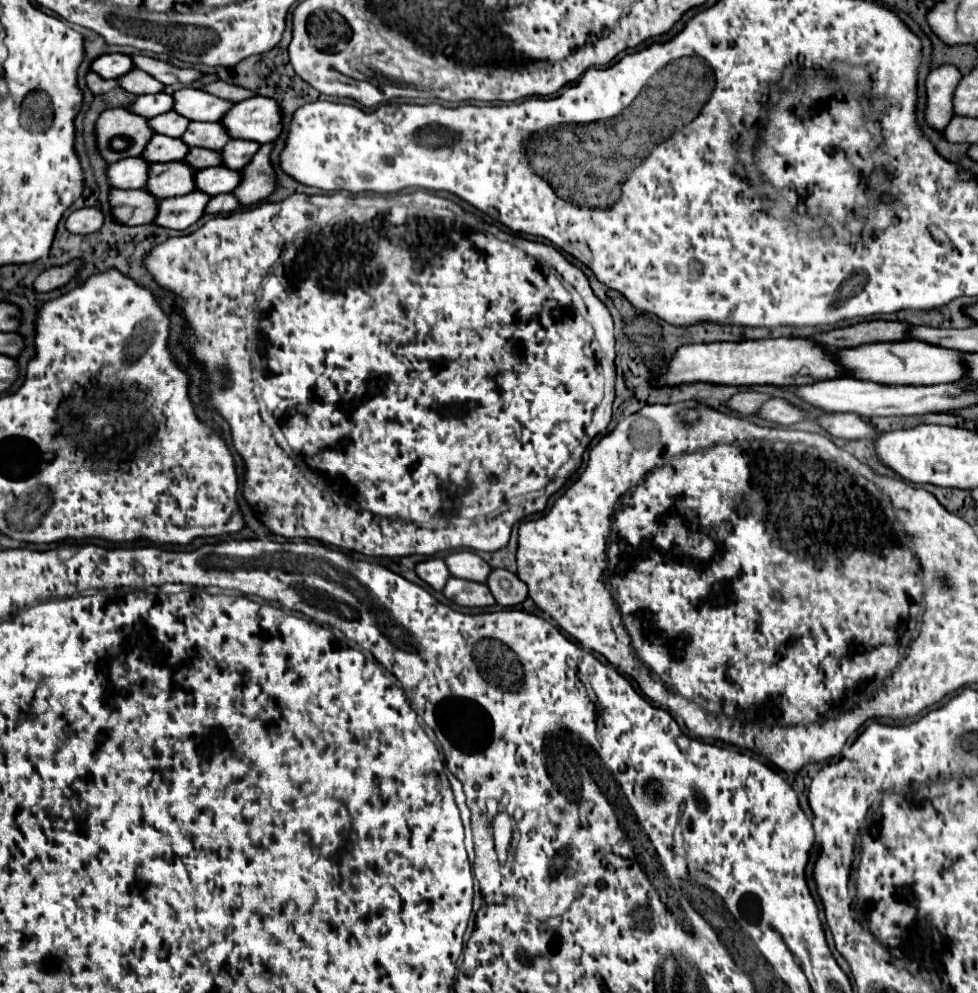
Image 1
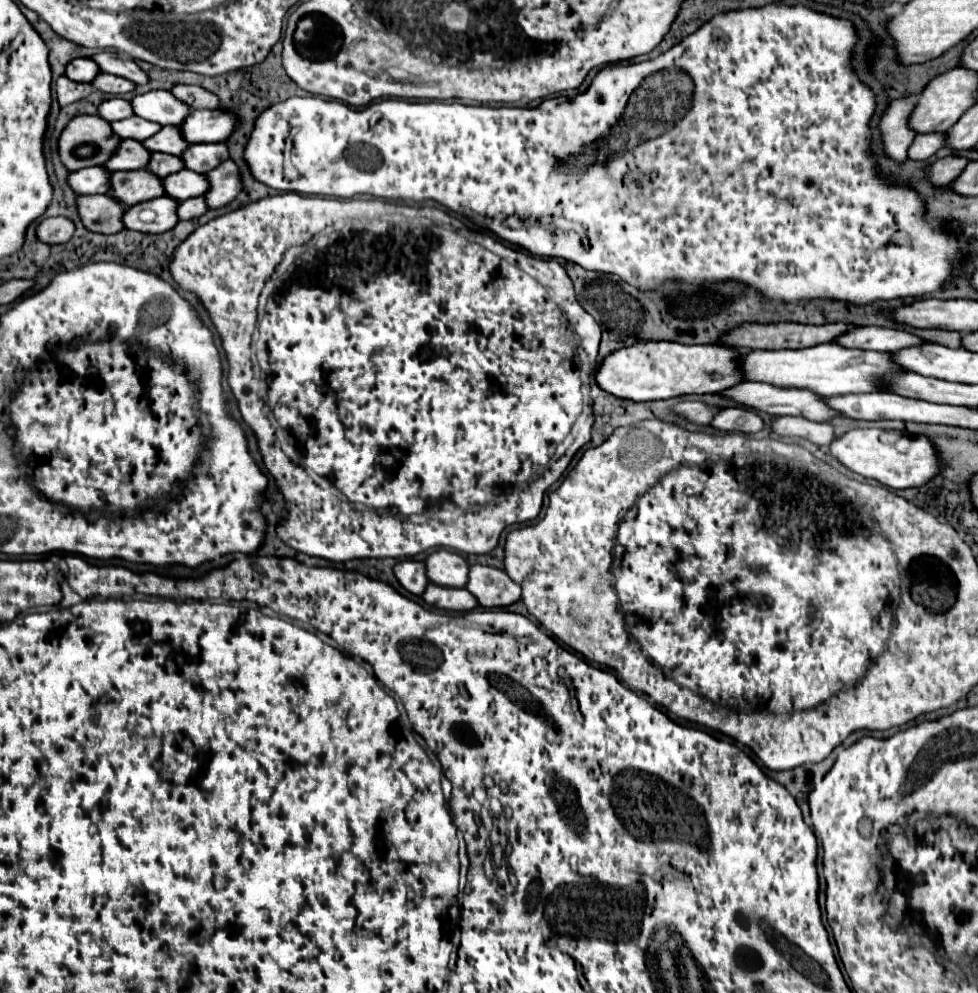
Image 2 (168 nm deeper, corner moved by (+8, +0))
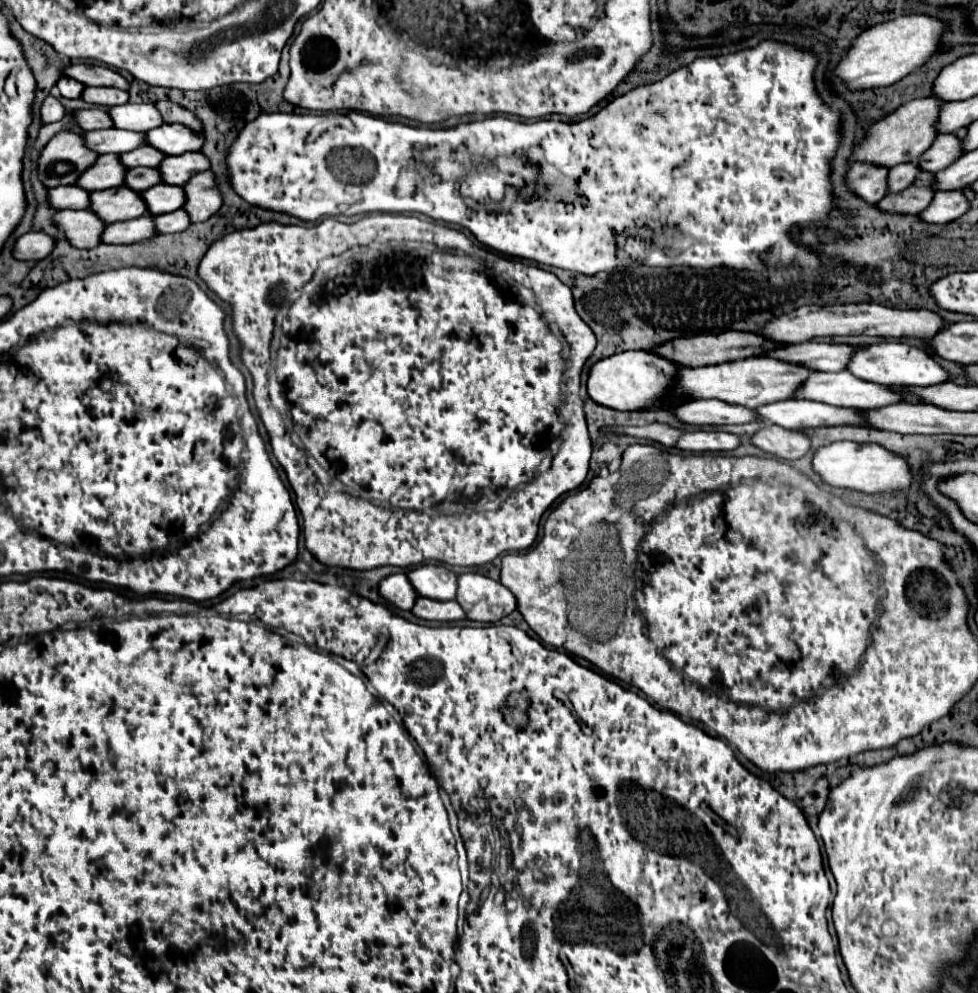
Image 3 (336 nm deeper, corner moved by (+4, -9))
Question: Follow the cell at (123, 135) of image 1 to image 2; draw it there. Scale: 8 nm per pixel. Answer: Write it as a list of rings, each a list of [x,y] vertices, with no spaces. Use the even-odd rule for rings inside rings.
[[[82,114],[70,120],[60,136],[60,156],[70,172],[86,166],[102,166],[116,152],[120,136],[112,132],[108,120],[98,114]]]

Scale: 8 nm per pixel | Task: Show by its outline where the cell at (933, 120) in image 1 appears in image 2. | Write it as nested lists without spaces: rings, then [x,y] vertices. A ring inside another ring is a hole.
[[[910,96],[892,100],[890,108],[886,110],[886,114],[880,122],[884,150],[888,156],[892,156],[898,162],[906,160],[908,148],[916,138],[916,132],[912,132],[912,128],[908,128],[908,116],[912,114],[912,106],[916,108],[916,104]]]

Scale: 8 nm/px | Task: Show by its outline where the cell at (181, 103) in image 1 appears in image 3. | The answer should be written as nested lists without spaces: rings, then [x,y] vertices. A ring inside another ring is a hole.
[[[134,103],[116,105],[116,107],[108,109],[108,115],[112,119],[112,127],[138,131],[138,133],[146,133],[146,131],[164,123],[158,109],[152,103],[146,103],[146,105],[134,105]]]

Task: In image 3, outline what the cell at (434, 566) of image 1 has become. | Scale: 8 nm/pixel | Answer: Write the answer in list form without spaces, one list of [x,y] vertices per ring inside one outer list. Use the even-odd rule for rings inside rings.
[[[404,573],[384,577],[378,585],[378,593],[382,599],[386,599],[388,603],[396,605],[402,611],[410,611],[414,605],[414,599],[416,599],[416,591],[412,589],[412,585],[408,583]]]

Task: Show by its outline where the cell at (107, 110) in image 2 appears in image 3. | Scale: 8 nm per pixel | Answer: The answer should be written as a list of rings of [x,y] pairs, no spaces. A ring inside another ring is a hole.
[[[78,109],[78,111],[72,111],[72,117],[82,131],[112,127],[112,121],[104,109]]]

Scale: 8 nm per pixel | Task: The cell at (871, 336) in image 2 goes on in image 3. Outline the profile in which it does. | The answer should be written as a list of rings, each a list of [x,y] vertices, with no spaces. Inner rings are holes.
[[[798,343],[798,345],[780,345],[770,349],[762,357],[772,357],[786,361],[786,357],[796,357],[796,361],[812,371],[842,371],[852,355],[852,345],[828,345],[828,343]]]

